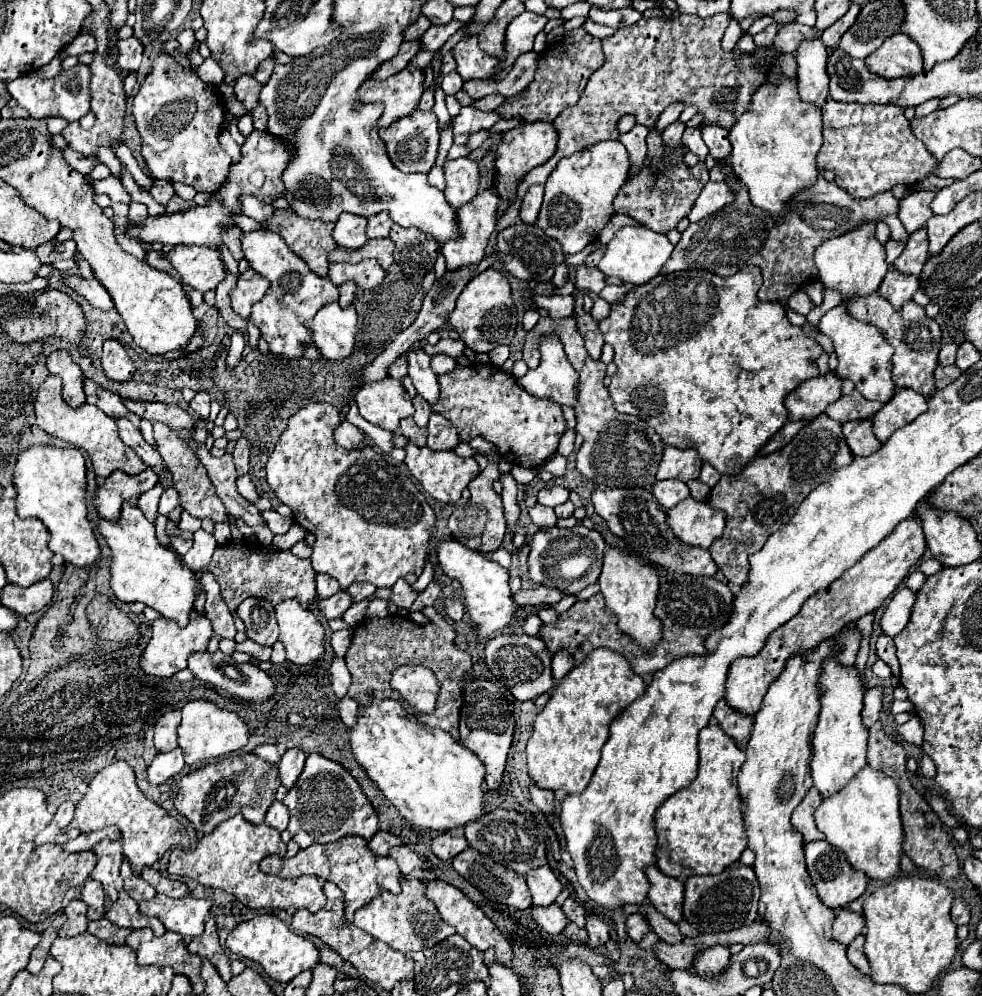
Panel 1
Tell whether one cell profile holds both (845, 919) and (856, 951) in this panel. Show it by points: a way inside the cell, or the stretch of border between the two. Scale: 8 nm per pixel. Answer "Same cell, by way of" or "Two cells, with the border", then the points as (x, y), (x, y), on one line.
Two cells, with the border (847, 946), (850, 945), (850, 943), (852, 943), (852, 941), (854, 941), (854, 939), (858, 937), (858, 935), (862, 934)

